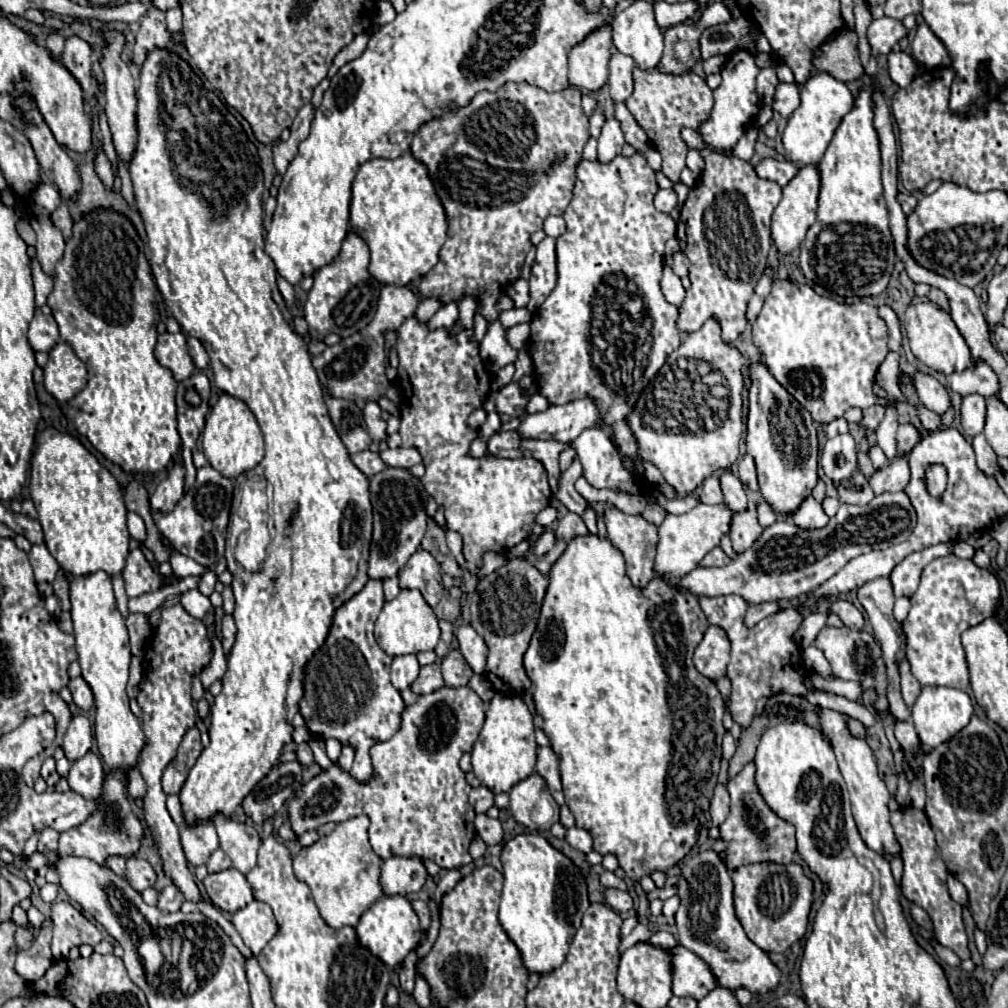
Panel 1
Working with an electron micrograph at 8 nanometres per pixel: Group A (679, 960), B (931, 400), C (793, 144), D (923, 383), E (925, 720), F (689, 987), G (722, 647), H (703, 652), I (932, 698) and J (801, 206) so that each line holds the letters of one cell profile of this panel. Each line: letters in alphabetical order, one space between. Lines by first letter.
A F
B D
C
E I
G H
J

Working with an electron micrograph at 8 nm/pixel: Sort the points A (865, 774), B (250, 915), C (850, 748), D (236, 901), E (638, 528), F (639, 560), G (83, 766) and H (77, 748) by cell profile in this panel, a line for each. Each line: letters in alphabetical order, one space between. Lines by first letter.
A C
B
D
E F
G
H

